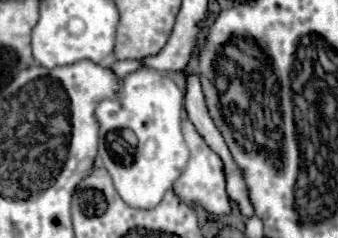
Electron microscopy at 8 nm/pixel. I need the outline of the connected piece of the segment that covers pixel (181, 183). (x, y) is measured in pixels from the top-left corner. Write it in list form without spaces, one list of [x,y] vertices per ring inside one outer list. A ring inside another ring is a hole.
[[[190,121],[182,123],[182,133],[184,133],[188,147],[190,147],[190,161],[188,161],[188,167],[184,169],[184,173],[174,183],[176,195],[180,195],[180,199],[184,199],[186,203],[202,205],[214,217],[226,215],[230,211],[230,199],[224,189],[224,175],[222,175],[222,167],[220,167],[220,157],[204,143],[204,139],[198,135],[198,131],[192,127]]]

